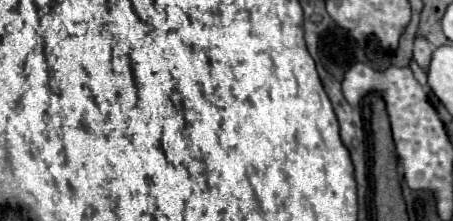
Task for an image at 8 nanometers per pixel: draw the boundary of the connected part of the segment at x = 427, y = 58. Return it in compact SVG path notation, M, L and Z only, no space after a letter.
M415 38L415 48L413 48L413 60L421 66L423 72L427 72L427 64L431 62L431 52L433 46L425 38Z

